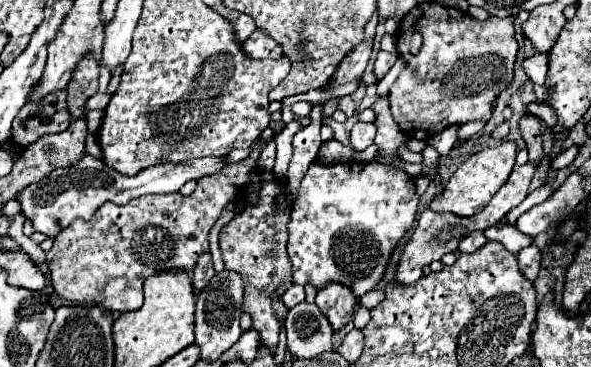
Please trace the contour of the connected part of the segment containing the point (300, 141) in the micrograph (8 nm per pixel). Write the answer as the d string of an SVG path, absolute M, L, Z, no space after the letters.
M313 106L311 118L309 118L309 126L301 128L295 136L293 136L293 160L287 172L287 190L291 200L297 198L297 190L299 184L309 168L309 164L317 158L317 152L323 144L319 130L321 130L321 108L323 106Z

